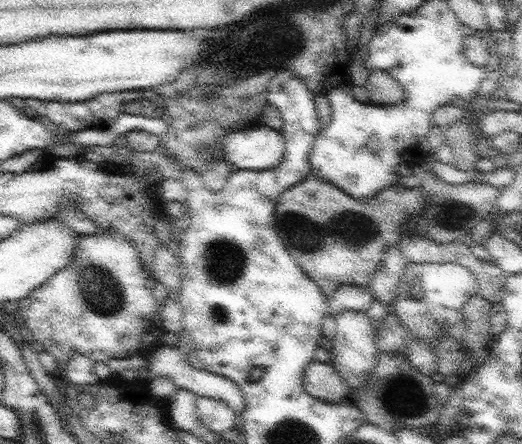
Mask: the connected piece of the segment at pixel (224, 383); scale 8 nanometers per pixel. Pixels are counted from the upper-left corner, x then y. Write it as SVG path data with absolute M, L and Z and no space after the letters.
M158 346L147 356L147 359L146 368L149 368L149 372L152 372L149 380L152 380L154 377L168 377L178 385L178 388L188 387L188 389L196 393L197 397L208 396L227 402L239 419L244 414L246 399L244 399L244 393L242 393L240 385L236 385L234 381L226 377L204 370L194 361L188 361L189 358L180 352L178 347Z

